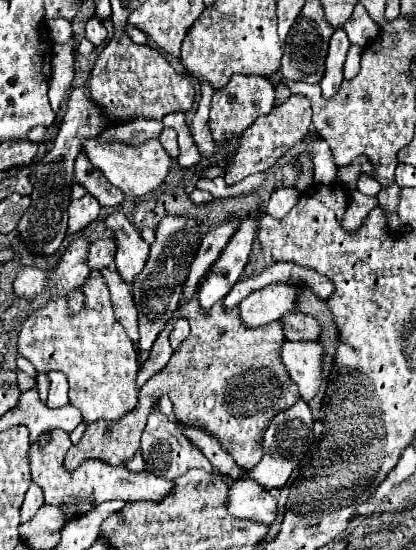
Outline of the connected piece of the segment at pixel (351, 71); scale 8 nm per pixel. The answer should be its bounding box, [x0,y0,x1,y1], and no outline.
[345,46,361,80]

